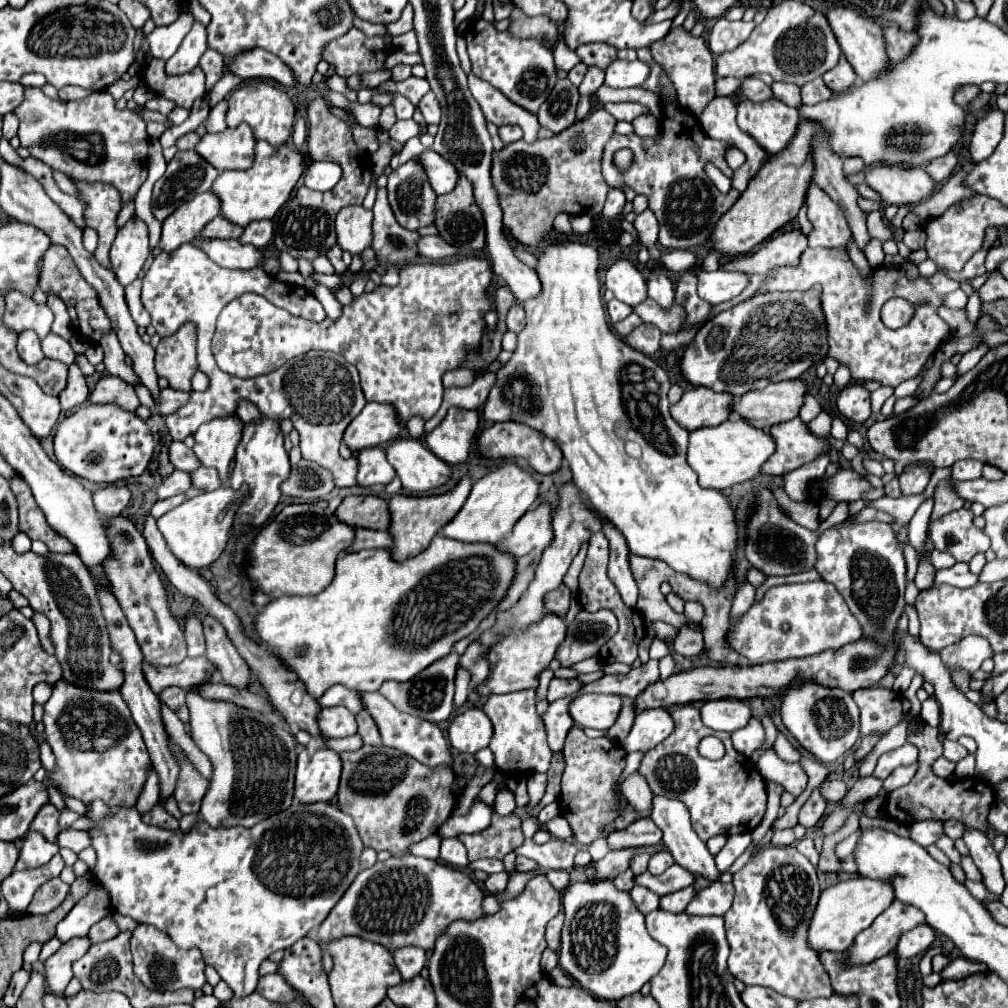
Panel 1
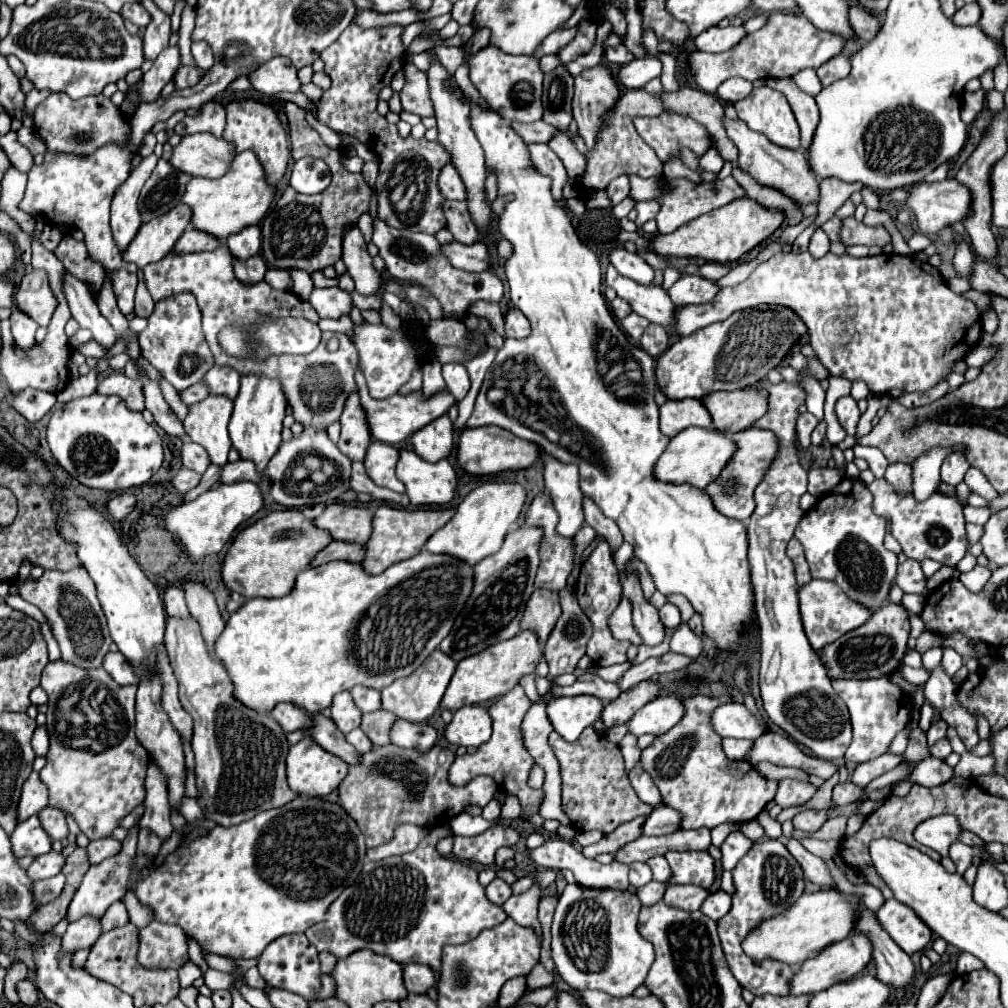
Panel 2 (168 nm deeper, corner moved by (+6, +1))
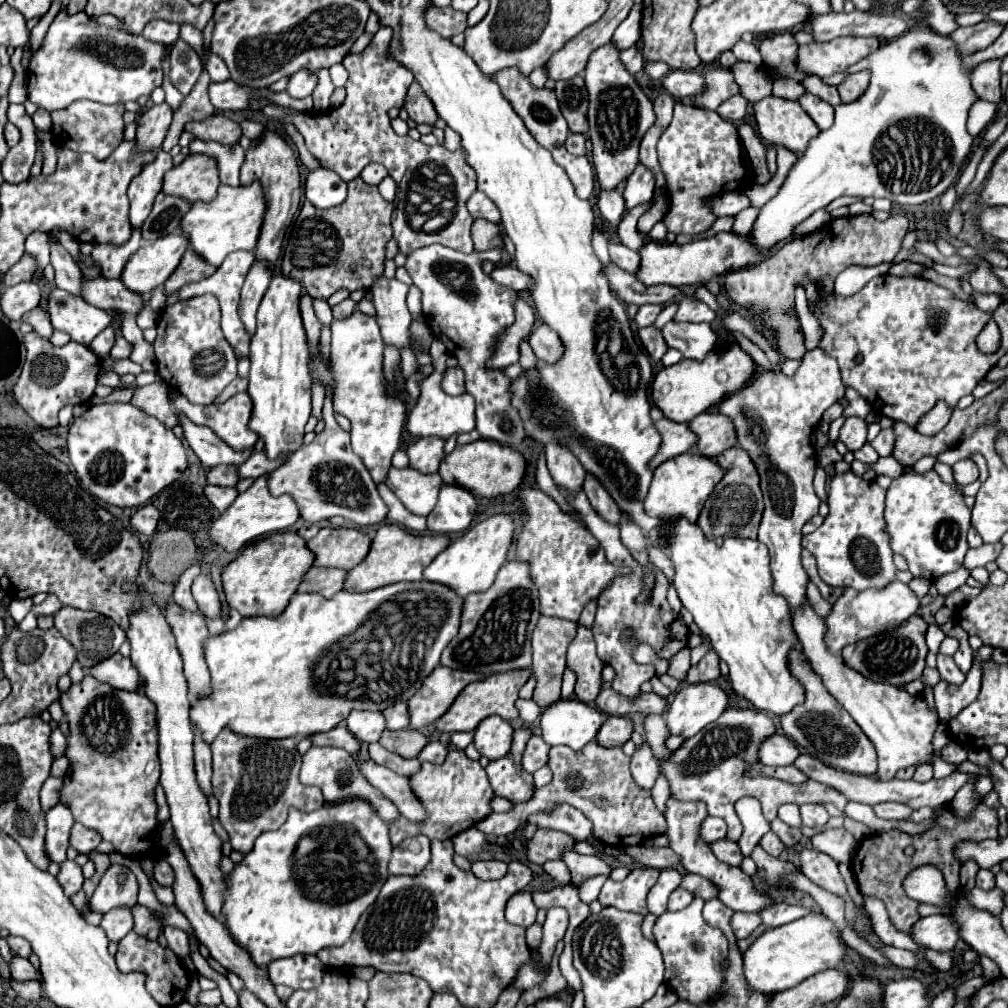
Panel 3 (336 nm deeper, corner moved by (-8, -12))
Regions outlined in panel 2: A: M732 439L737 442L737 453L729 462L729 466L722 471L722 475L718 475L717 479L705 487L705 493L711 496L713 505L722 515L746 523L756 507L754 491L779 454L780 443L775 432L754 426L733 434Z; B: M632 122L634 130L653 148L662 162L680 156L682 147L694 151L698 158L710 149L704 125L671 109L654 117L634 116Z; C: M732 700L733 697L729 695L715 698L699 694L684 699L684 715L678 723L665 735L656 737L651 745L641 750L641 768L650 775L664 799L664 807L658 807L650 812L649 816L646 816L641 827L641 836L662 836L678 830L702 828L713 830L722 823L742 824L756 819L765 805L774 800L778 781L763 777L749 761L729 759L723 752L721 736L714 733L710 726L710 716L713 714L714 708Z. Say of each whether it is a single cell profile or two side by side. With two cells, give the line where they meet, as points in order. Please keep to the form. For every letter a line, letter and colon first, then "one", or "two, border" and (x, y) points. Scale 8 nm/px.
A: one
B: one
C: two, border (664, 806), (670, 806), (677, 812), (680, 829)

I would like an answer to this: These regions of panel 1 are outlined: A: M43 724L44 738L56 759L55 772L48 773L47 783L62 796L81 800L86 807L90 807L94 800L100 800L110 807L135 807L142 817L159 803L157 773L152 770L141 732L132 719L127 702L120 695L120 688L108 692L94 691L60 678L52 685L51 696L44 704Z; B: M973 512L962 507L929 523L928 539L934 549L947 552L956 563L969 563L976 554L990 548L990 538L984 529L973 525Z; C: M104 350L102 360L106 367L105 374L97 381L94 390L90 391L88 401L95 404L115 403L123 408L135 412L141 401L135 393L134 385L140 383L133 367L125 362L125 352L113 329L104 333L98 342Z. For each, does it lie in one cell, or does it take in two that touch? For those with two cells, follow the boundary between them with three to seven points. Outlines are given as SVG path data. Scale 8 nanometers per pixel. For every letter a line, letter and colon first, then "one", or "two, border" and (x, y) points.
A: two, border (151, 769), (144, 781), (139, 799), (134, 806)
B: one
C: two, border (105, 374), (117, 375), (133, 385)

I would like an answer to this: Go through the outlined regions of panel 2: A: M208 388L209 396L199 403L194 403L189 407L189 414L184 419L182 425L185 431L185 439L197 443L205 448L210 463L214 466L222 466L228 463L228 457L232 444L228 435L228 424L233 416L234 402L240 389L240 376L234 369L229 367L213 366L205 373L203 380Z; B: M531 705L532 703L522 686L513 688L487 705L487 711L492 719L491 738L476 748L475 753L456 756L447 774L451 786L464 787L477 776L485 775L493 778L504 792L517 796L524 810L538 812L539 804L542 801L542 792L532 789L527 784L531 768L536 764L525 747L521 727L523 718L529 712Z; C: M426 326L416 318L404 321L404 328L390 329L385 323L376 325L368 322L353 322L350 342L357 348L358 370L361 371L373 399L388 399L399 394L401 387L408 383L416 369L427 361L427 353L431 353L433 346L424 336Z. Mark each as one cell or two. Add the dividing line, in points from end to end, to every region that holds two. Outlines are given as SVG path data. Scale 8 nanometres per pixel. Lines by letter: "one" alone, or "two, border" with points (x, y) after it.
A: two, border (209, 395), (222, 394), (233, 402)
B: one
C: one

